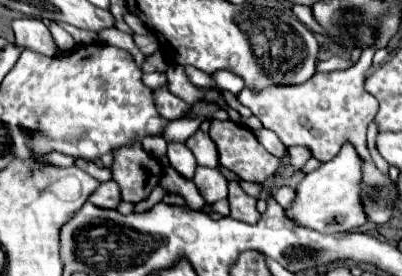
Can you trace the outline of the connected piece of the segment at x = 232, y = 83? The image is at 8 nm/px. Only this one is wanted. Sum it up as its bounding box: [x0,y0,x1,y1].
[213,70,243,96]

